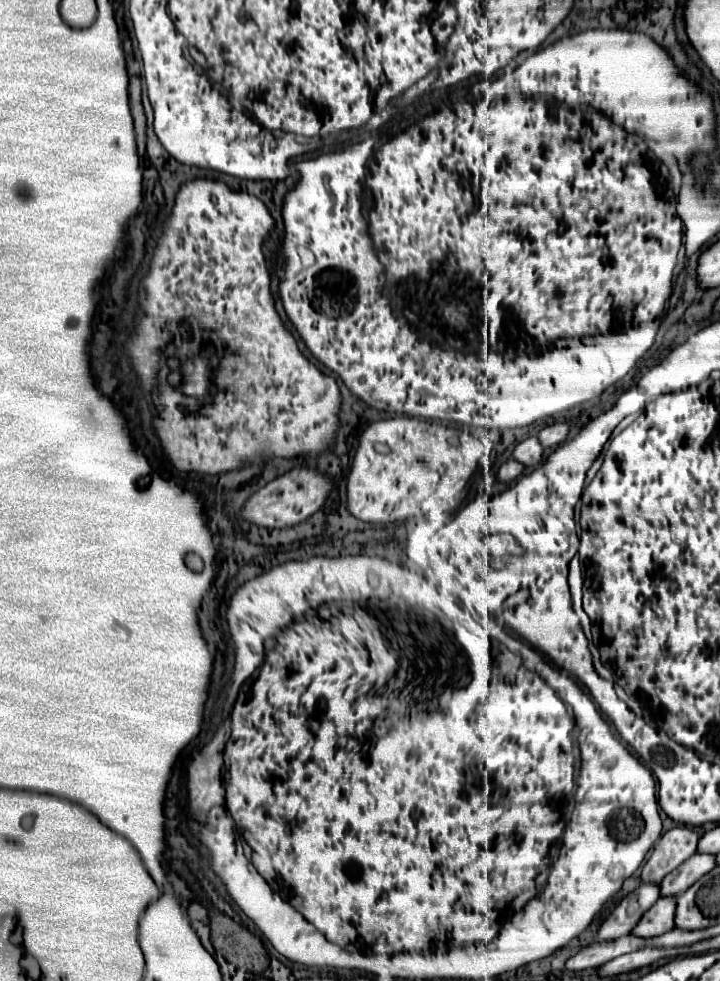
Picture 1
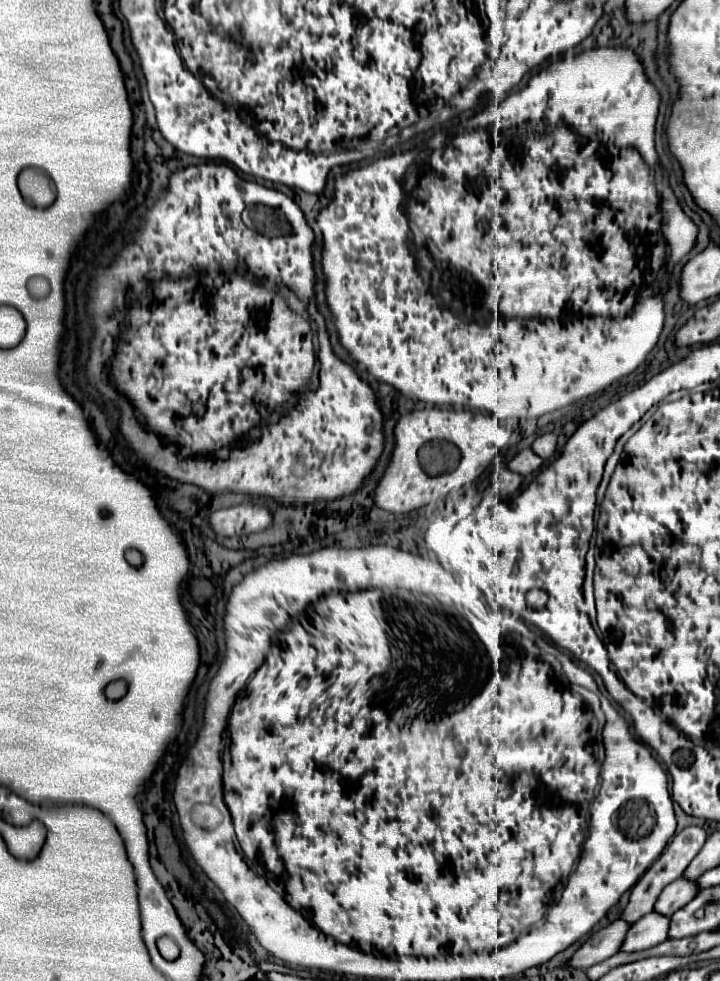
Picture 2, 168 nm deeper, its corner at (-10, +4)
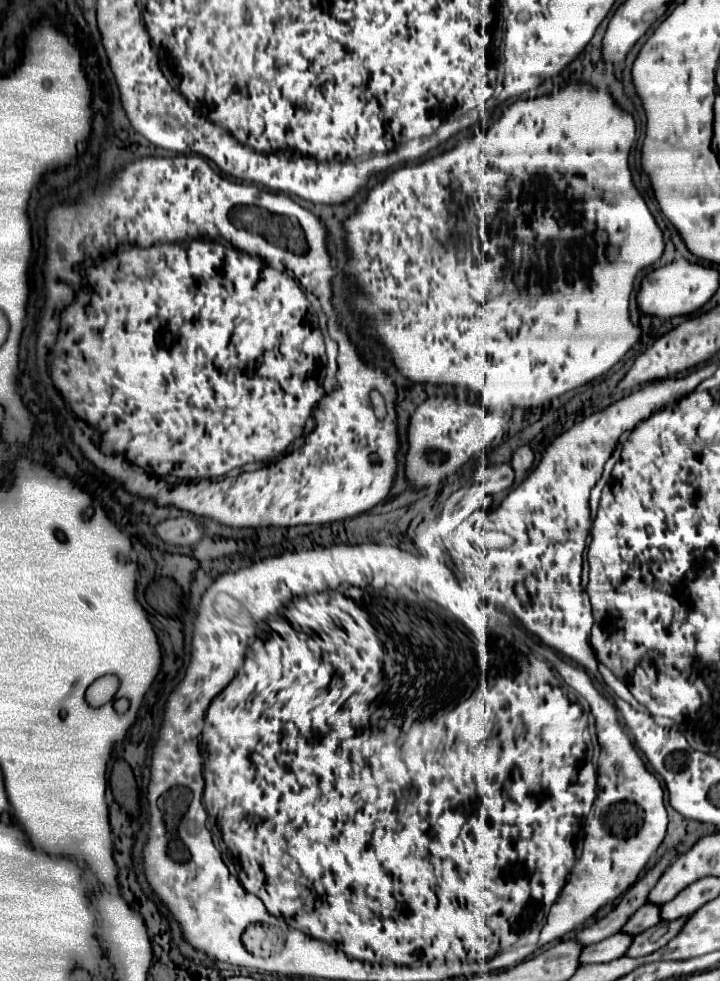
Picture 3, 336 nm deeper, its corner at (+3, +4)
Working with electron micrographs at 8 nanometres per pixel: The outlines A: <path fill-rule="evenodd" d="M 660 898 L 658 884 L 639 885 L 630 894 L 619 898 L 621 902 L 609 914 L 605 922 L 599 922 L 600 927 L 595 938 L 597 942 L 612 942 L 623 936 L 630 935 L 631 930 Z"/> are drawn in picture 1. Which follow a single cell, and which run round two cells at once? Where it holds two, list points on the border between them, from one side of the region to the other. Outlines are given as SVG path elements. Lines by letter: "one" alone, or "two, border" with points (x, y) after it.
A: one

